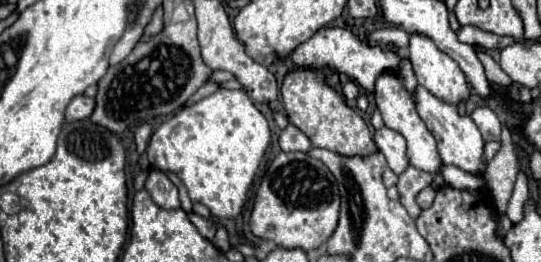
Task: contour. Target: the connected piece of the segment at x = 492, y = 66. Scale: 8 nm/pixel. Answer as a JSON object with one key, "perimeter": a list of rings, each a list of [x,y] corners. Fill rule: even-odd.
{"perimeter":[[[479,51],[477,53],[477,57],[479,57],[479,61],[483,63],[483,67],[485,67],[485,75],[487,75],[487,79],[493,83],[493,85],[497,85],[497,87],[501,87],[501,89],[507,89],[513,81],[509,79],[509,75],[491,59],[491,55],[489,53],[485,53],[485,51]]]}

